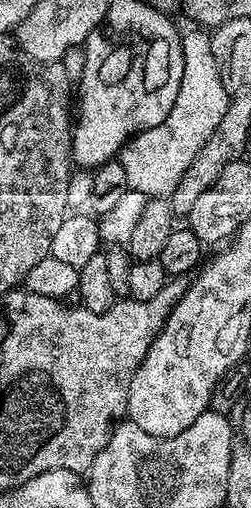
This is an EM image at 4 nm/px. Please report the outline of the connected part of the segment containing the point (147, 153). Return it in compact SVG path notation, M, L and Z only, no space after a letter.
M191 28L181 36L181 40L181 85L173 108L161 124L135 135L119 153L128 189L142 192L148 198L170 197L189 164L215 132L229 104L230 91L217 71L210 33L201 28Z

